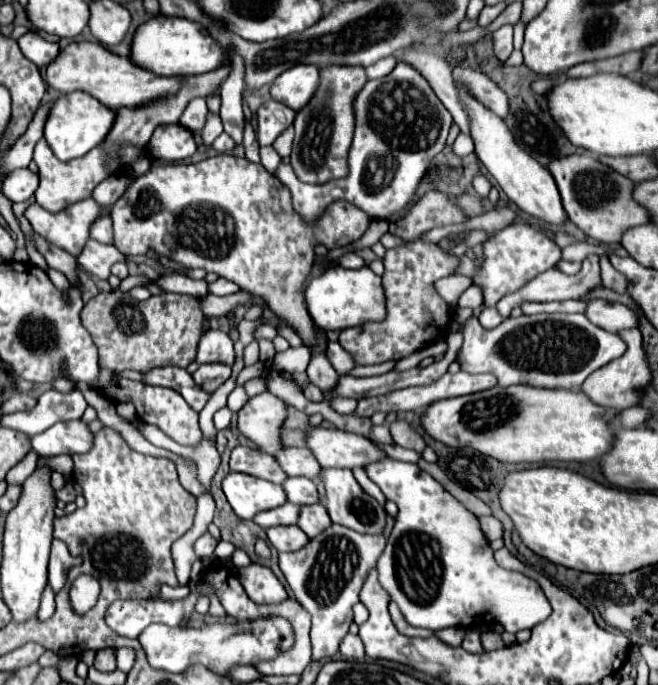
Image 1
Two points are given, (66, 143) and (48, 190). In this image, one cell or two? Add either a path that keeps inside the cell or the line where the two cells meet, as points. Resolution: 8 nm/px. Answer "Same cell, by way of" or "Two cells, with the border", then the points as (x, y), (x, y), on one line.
Two cells, with the border (43, 139), (46, 139), (56, 158), (62, 162), (81, 158), (94, 148), (101, 147)

